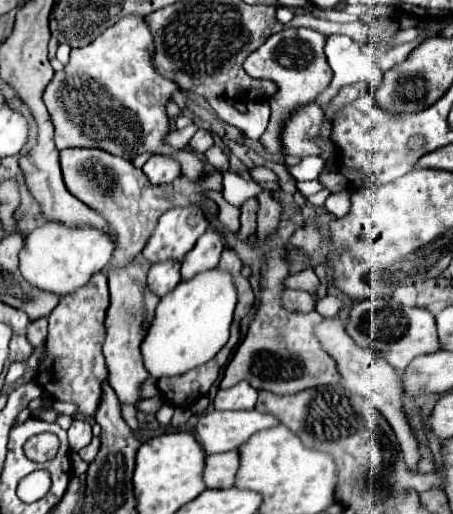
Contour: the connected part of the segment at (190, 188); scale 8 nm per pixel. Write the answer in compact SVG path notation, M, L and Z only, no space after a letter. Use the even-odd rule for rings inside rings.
M63 149L61 151L61 171L67 189L85 205L95 209L117 233L117 257L113 259L113 267L125 267L131 263L145 247L151 237L159 217L171 207L183 207L191 203L203 201L203 193L209 189L221 191L221 175L209 171L209 177L203 181L185 181L181 175L169 185L151 185L145 173L133 167L123 157L105 153L103 149ZM183 193L183 197L181 197Z

